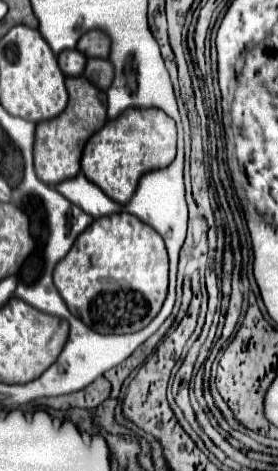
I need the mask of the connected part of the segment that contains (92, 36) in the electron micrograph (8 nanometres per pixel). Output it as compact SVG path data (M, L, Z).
M93 29L93 31L87 31L79 43L77 43L77 49L85 55L85 57L101 57L101 59L107 59L109 57L109 47L111 47L111 39L107 33L99 31L99 29Z

